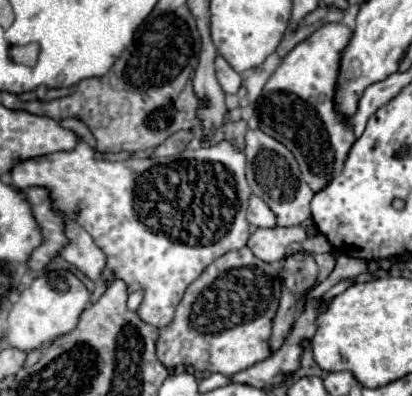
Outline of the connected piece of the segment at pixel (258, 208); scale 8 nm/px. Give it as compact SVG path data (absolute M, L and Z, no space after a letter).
M252 195L250 203L248 203L248 223L256 225L256 227L276 227L276 217L274 213L268 209L268 205Z

